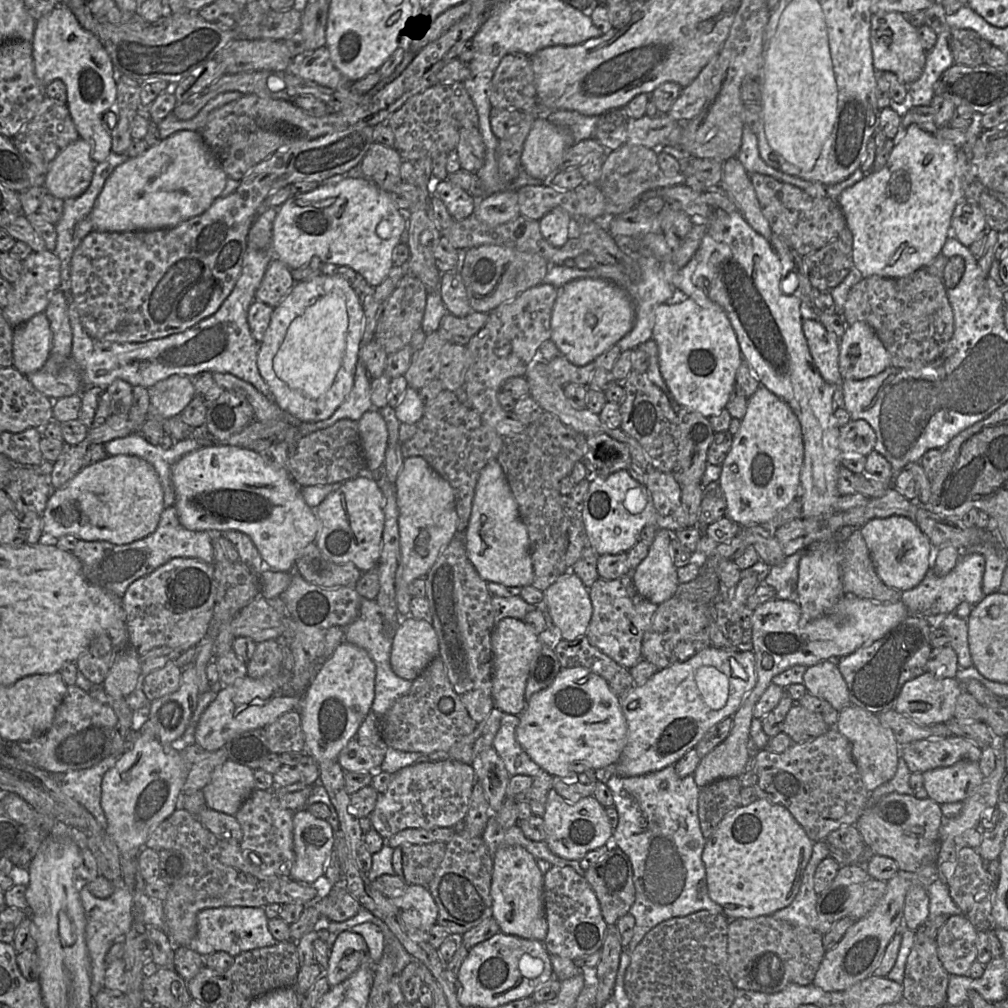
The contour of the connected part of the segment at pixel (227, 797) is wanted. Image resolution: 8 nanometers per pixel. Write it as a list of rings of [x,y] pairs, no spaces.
[[[226,760],[212,773],[207,785],[201,789],[206,805],[216,811],[235,815],[254,788],[254,770]]]

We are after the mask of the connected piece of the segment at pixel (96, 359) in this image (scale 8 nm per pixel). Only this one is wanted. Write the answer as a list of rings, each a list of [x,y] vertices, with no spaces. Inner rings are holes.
[[[280,207],[269,208],[259,213],[247,236],[247,248],[243,259],[240,276],[220,308],[211,316],[201,320],[189,329],[169,335],[164,338],[153,339],[138,343],[118,343],[106,340],[99,340],[91,337],[83,328],[73,298],[67,304],[68,317],[72,331],[71,356],[77,362],[81,373],[82,382],[85,388],[99,386],[107,388],[115,379],[122,379],[130,385],[150,388],[155,383],[177,374],[192,378],[196,374],[209,371],[211,373],[230,373],[234,376],[252,384],[257,390],[264,394],[269,400],[274,401],[274,395],[266,384],[257,366],[259,342],[253,337],[248,324],[248,310],[251,303],[256,299],[256,291],[260,286],[267,267],[272,260],[279,260],[279,256],[273,248],[272,228],[274,220]]]

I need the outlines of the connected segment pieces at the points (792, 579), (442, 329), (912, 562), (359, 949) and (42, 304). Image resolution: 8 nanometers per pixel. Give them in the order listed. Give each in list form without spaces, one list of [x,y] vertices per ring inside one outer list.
[[[805,549],[799,550],[791,556],[787,556],[782,563],[770,566],[769,573],[764,579],[764,583],[776,590],[776,599],[790,599],[798,603],[796,591],[798,564],[804,552]]]
[[[472,311],[465,317],[457,317],[447,312],[441,319],[437,331],[447,342],[466,346],[488,320],[489,313],[486,312]]]
[[[904,516],[869,520],[860,528],[876,573],[887,586],[904,592],[917,586],[929,569],[931,543],[914,521]]]
[[[350,930],[341,932],[329,956],[327,978],[330,987],[345,981],[361,964],[376,964],[370,956],[364,938]]]
[[[44,249],[32,252],[21,263],[21,270],[17,280],[11,284],[8,293],[8,302],[2,308],[2,314],[7,323],[15,328],[26,322],[36,314],[43,313],[52,294],[60,286],[60,260],[54,253]]]

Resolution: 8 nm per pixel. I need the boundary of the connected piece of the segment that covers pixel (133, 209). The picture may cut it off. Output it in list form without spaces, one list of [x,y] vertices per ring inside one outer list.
[[[177,131],[114,169],[92,209],[93,230],[128,232],[173,228],[205,212],[221,196],[227,178],[199,131]]]

